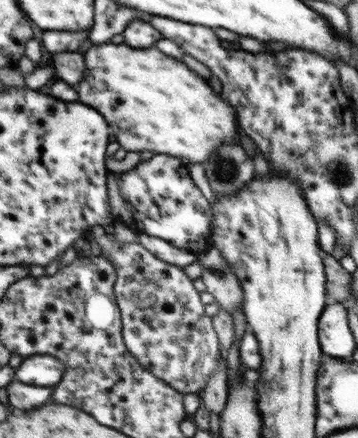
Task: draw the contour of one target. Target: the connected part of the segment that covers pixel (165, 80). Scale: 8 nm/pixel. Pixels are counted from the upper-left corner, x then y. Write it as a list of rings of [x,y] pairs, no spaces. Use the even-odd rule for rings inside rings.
[[[97,45],[85,53],[85,77],[77,83],[78,101],[91,103],[99,107],[115,131],[115,139],[127,152],[153,151],[156,154],[170,155],[184,160],[188,165],[201,163],[215,153],[219,145],[239,140],[240,123],[235,108],[221,96],[217,95],[207,79],[201,79],[181,61],[157,51],[157,49],[131,49],[127,45]]]

